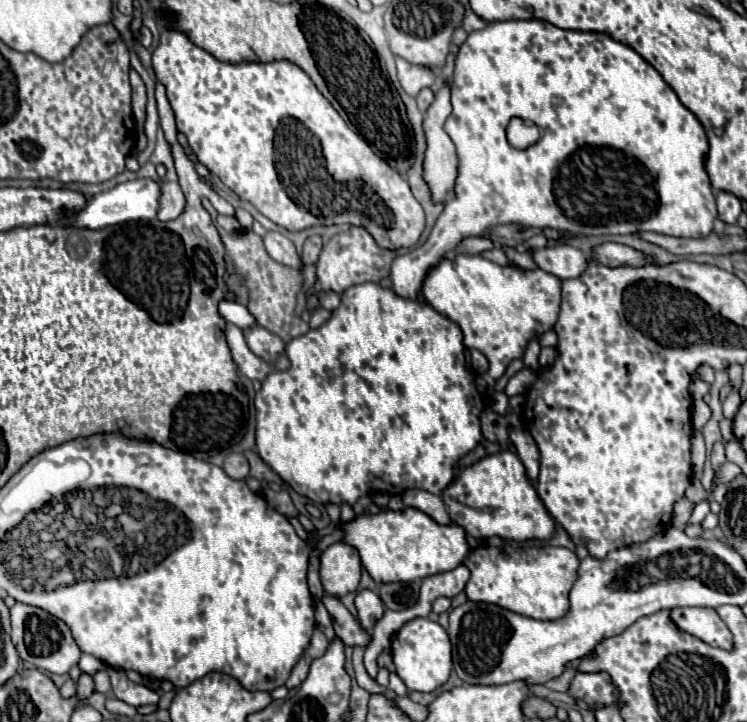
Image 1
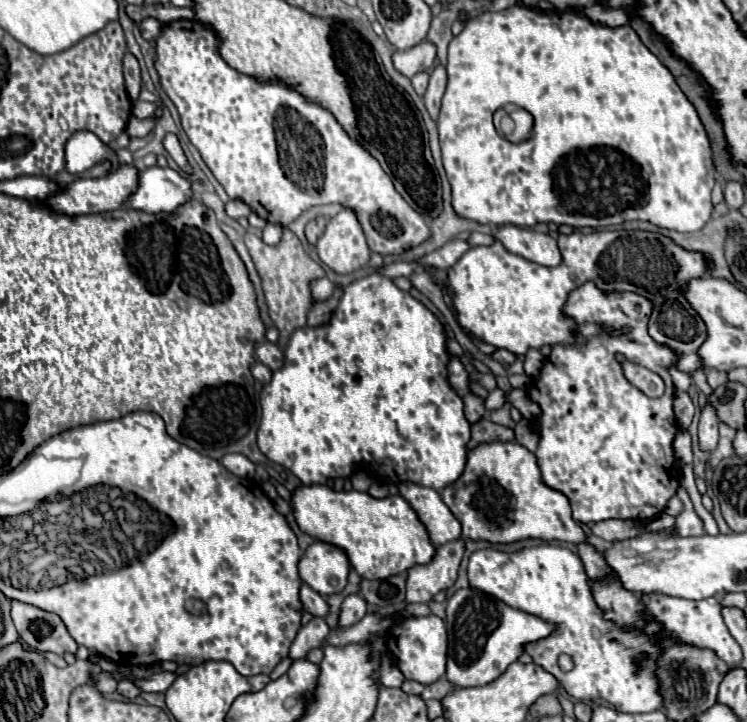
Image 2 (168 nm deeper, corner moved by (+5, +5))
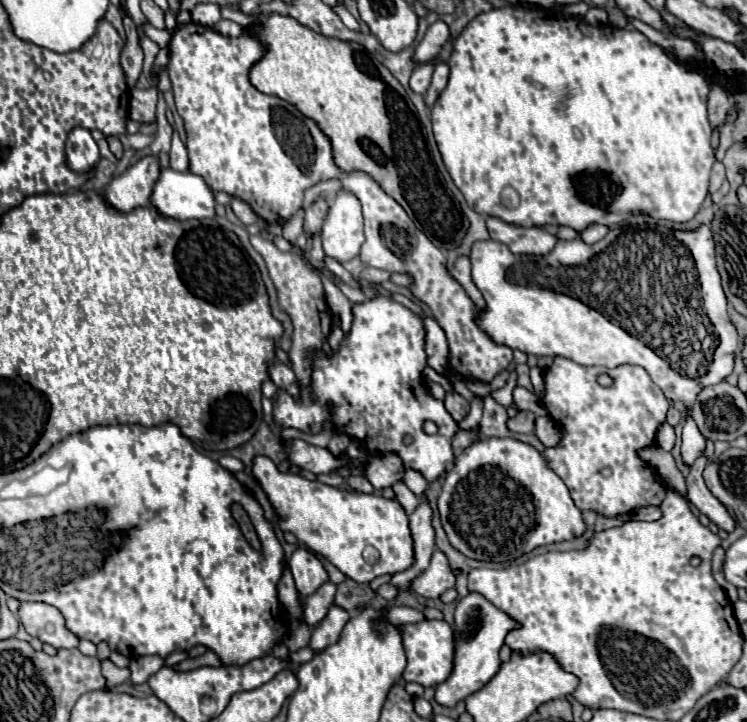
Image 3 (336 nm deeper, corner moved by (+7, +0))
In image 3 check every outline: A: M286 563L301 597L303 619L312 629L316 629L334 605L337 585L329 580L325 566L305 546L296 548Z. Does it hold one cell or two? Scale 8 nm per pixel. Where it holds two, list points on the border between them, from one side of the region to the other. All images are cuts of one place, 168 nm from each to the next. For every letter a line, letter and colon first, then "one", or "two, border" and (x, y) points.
A: two, border (328, 578), (313, 593), (301, 598)

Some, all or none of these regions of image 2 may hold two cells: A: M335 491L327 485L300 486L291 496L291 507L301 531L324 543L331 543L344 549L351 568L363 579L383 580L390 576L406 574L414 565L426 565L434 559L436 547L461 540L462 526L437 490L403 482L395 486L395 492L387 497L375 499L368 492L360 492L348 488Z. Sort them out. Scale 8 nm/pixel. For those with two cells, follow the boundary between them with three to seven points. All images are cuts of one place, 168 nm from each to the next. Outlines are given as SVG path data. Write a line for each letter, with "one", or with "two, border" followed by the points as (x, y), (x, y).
A: two, border (395, 492), (411, 507), (425, 527), (431, 542), (436, 546)

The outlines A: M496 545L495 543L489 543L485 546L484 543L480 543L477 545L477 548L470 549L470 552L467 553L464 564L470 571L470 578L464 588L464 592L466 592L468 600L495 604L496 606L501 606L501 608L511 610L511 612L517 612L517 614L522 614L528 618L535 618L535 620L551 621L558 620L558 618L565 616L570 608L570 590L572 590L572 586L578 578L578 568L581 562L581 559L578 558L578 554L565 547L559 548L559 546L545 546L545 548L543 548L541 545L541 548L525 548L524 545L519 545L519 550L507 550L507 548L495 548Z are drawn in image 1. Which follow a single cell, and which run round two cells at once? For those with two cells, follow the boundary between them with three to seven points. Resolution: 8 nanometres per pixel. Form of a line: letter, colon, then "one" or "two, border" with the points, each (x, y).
A: one

